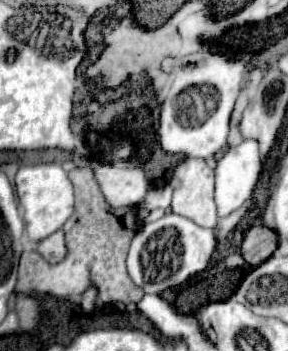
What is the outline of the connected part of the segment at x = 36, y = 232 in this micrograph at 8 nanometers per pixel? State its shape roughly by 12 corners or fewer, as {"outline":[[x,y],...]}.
{"outline":[[22,165],[16,191],[32,243],[74,209],[62,165]]}

